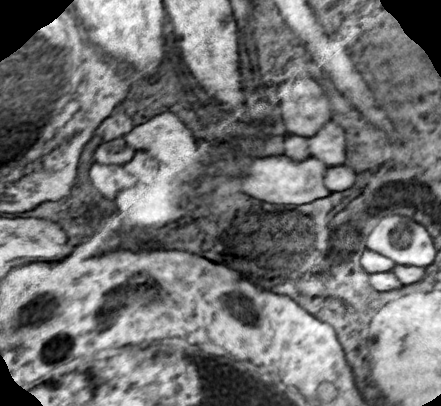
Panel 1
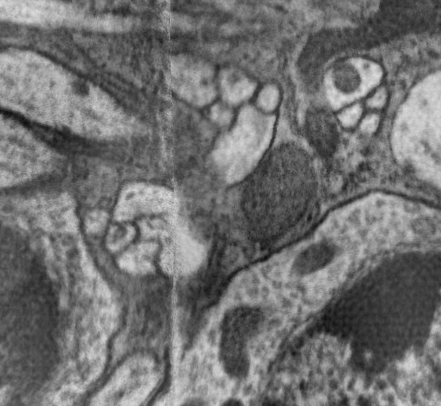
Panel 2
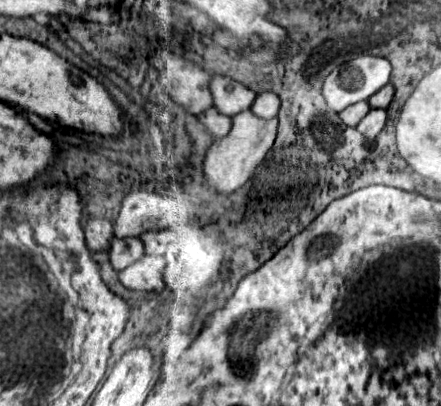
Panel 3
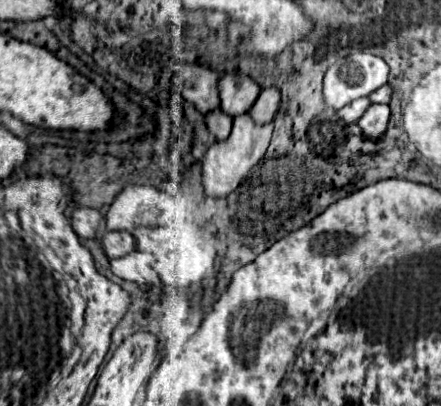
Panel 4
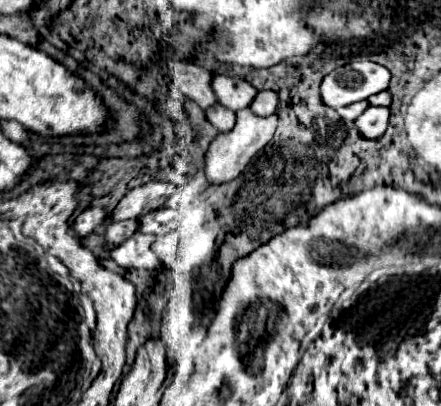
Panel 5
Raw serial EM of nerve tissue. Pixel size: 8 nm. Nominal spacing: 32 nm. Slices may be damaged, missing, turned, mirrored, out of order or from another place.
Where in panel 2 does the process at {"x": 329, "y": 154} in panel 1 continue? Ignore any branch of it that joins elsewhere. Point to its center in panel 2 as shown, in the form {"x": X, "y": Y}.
{"x": 236, "y": 87}

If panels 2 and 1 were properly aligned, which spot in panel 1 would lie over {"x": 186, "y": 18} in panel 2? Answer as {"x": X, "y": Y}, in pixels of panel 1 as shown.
{"x": 346, "y": 65}

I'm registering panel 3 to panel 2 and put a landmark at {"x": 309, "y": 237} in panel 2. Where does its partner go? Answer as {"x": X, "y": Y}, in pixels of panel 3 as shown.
{"x": 312, "y": 228}

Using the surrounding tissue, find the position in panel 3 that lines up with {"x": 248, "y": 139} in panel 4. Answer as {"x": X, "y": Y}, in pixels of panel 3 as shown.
{"x": 252, "y": 133}

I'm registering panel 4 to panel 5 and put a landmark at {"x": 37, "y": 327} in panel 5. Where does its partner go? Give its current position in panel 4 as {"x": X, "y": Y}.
{"x": 20, "y": 319}

